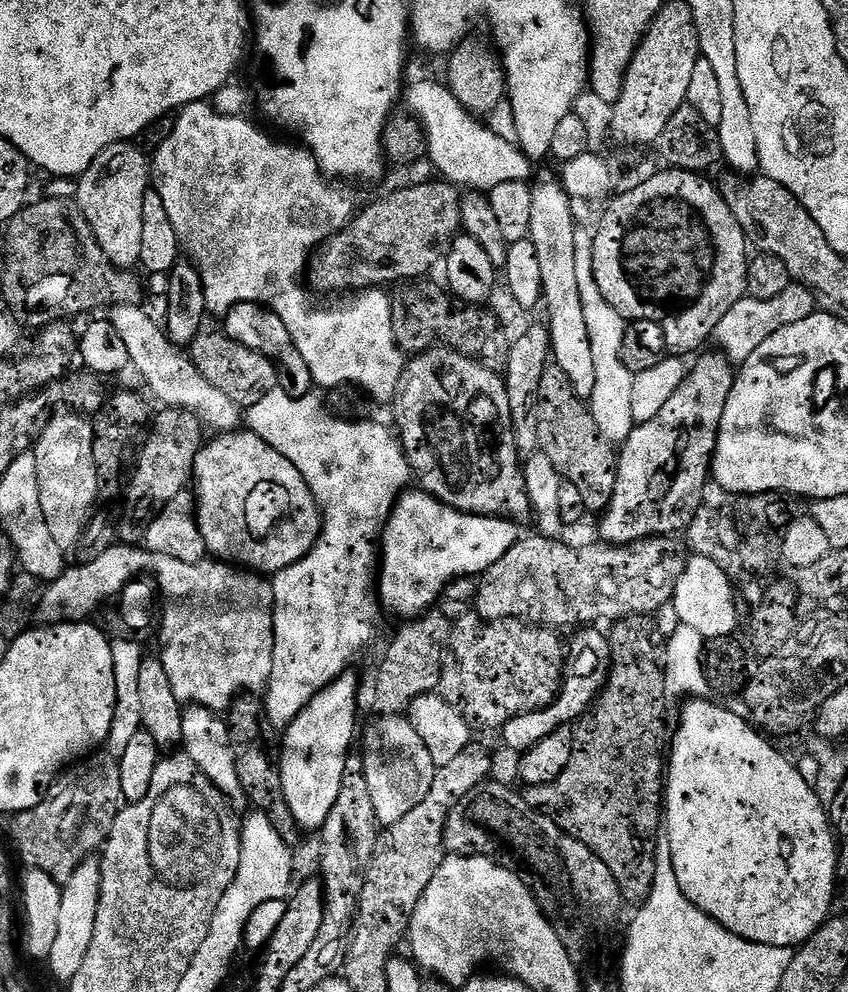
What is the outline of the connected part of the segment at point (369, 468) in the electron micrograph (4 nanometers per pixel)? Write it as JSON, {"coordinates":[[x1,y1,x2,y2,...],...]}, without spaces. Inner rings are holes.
{"coordinates":[[280,387,266,394,262,402,246,412,246,424,250,431,258,434,262,442,274,446,282,458,290,458,298,474,306,478,306,486,310,486,314,494,322,521,320,537,306,558,271,577,276,603,274,670,270,674,263,701,264,709,277,730,291,724,319,692,351,669,348,667,352,660,359,658,363,648,371,646,376,636,376,623,382,617,381,605,374,595,374,585,378,580,378,545,382,540,382,529,396,507,398,497,411,485,408,483,413,483,414,473,393,429,372,423,371,419,359,422,339,420,316,394,295,400]]}

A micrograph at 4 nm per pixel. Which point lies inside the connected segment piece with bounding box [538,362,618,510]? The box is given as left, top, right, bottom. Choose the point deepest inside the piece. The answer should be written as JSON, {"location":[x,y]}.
{"location":[568,435]}

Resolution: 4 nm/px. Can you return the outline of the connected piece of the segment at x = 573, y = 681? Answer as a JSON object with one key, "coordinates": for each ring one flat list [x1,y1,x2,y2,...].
{"coordinates":[[584,626,571,641,566,644,566,663,564,665,564,682,560,685,560,693,553,704,539,708,536,712,527,712,515,716,506,722,502,729,504,744,515,754,529,752,542,738,550,738,560,728,575,725,576,721,592,707,592,701,600,695,608,682,608,671,612,668,612,651,608,645,607,635,596,626]]}

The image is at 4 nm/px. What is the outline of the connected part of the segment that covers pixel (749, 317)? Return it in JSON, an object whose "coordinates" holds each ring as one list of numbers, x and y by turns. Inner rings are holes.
{"coordinates":[[795,282,786,286,786,290,782,290,782,294,778,294,775,298,759,300,745,295,744,299,734,302,734,306,730,306,730,310,726,313,726,318,718,322,714,340,715,343,720,343,717,344,719,351,723,352,733,365,742,366,746,358,750,358,750,354,754,354,754,350,758,350,758,346,762,346,766,338,770,338,770,334,778,334,778,330,794,326,794,322,802,322,802,318,810,318,815,311,817,311,816,300,810,294,810,290]]}

